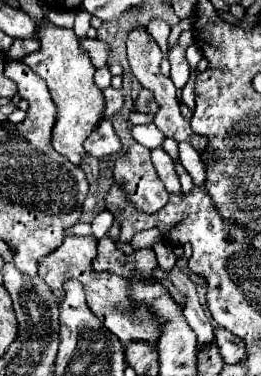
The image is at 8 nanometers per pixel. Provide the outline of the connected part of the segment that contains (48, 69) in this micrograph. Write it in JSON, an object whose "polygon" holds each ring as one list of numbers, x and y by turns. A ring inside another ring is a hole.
{"polygon":[[43,20,37,26,37,32,39,32,37,38,41,42,41,48,33,54,27,54,21,62,25,62,27,66,31,66,35,72,39,72,43,76,43,80,47,82,47,88,53,96,53,102,57,106,57,120,55,120,53,138,51,138,53,148,59,154,63,154,67,160,71,160,73,164,79,166,81,154,85,152,83,142,93,132,93,128,99,124,101,112,103,112,103,92,93,82,93,74,97,68,93,66,89,54,85,50,81,50,81,40,73,32,73,28,55,26,47,20]]}

